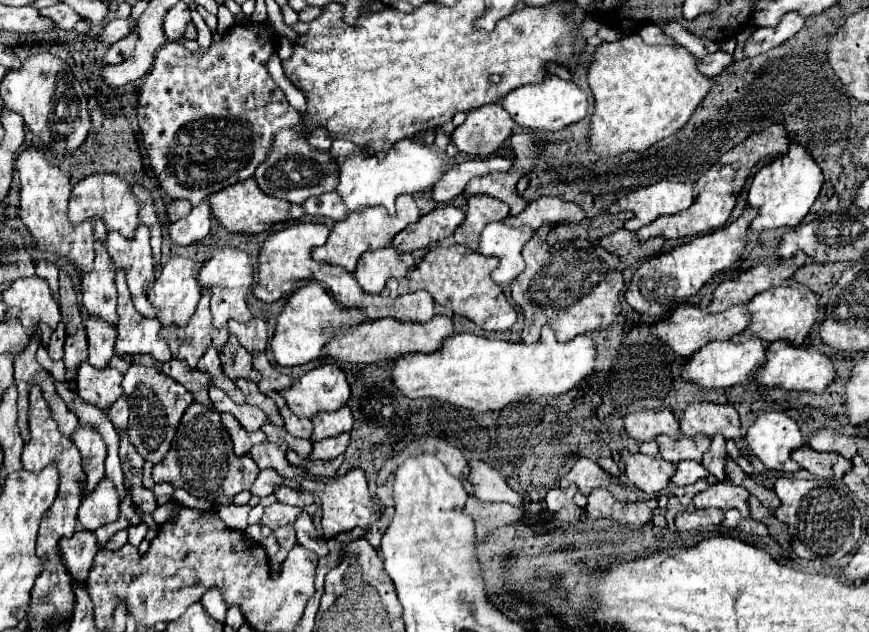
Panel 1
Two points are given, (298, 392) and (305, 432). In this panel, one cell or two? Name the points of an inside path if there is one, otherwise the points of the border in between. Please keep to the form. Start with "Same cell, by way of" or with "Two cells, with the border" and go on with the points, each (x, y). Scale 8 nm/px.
Two cells, with the border (280, 392), (287, 405), (290, 405), (291, 411), (297, 417), (311, 420)

